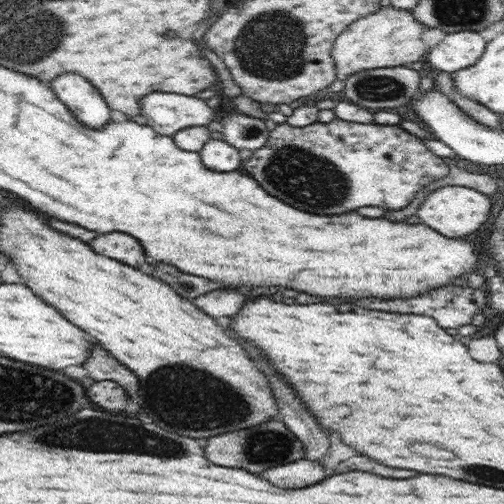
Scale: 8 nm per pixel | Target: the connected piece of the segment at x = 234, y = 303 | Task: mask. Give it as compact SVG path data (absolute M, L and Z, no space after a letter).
M214 290L198 296L192 300L195 306L202 308L212 318L222 316L234 316L244 306L244 296L238 292L226 292L226 290Z

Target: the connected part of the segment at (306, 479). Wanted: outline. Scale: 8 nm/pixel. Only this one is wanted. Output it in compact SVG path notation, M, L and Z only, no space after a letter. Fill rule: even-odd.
M302 458L286 466L276 466L272 470L266 470L264 478L268 478L274 486L280 486L280 488L302 488L324 480L326 470L320 462Z

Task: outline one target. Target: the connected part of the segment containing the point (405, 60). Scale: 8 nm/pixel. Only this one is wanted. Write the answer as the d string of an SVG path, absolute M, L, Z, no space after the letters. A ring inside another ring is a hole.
M392 4L359 18L338 36L334 44L332 59L336 66L336 80L346 82L348 75L360 70L402 66L424 60L426 44L422 35L426 30L427 26L418 22L412 11L397 9Z

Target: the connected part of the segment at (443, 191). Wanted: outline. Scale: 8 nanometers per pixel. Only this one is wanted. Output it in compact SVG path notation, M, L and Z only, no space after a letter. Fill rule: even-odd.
M444 186L424 198L424 202L418 208L418 218L420 222L428 224L440 234L454 238L454 236L466 236L478 230L487 220L491 206L492 198L478 190L467 186Z

